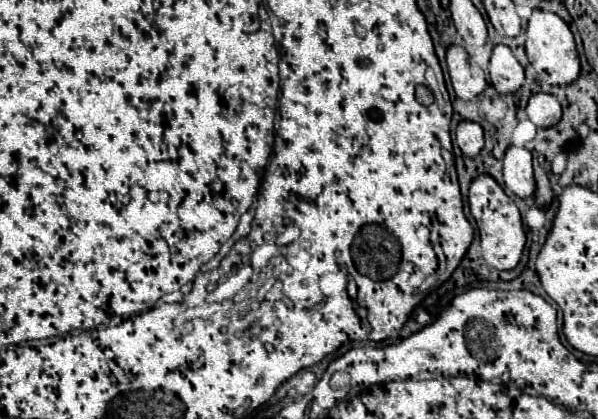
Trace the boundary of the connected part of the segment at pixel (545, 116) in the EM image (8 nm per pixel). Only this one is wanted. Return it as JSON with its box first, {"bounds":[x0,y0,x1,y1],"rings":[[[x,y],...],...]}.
{"bounds":[526,93,562,127],"rings":[[[536,93],[530,97],[526,107],[528,119],[538,127],[552,127],[562,117],[562,107],[558,99],[550,93]]]}

